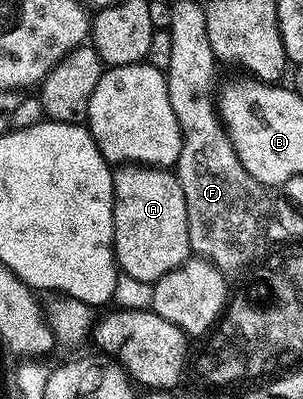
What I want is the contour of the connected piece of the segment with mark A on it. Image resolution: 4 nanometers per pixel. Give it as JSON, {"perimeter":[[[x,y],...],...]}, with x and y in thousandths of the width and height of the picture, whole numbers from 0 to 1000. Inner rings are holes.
{"perimeter":[[[396,414],[370,431],[370,617],[383,632],[383,654],[393,677],[406,687],[442,694],[455,704],[515,709],[561,674],[587,674],[637,637],[627,614],[627,584],[620,581],[620,556],[614,554],[614,494],[601,494],[601,464],[584,454],[578,436],[564,426],[498,414]]]}

